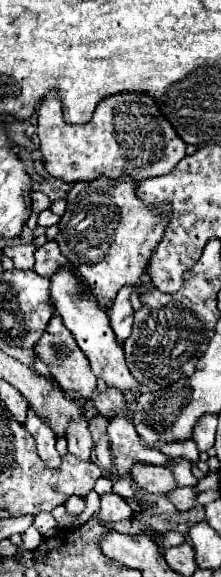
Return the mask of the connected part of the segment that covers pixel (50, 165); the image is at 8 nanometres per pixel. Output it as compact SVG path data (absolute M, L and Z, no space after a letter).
M54 89L38 107L38 139L48 173L68 183L92 181L98 175L110 179L130 175L136 181L144 181L166 175L186 155L186 145L178 139L178 133L170 127L160 107L150 95L142 93L122 93L102 99L90 123L70 125L64 123L58 89Z

